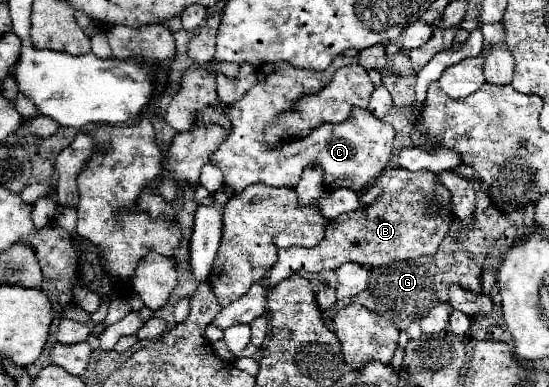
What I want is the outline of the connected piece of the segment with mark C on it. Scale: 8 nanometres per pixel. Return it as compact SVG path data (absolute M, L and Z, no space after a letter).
M338 56L332 60L332 64L322 70L322 72L314 72L314 70L304 70L304 68L294 68L292 64L286 64L286 62L278 62L276 66L274 64L264 64L260 68L262 72L262 78L256 86L252 86L244 98L234 104L234 106L228 106L226 112L230 114L230 120L232 120L232 134L228 136L228 140L223 142L218 150L212 155L212 162L222 170L224 174L224 184L234 188L234 192L242 192L246 186L250 184L256 184L256 182L262 182L262 184L268 184L268 186L288 186L288 188L294 188L300 180L300 174L306 166L310 164L320 164L324 168L324 182L328 188L350 188L354 192L362 190L364 186L370 184L370 180L378 178L380 172L386 168L388 160L392 158L392 150L394 150L394 128L392 124L388 122L382 122L378 120L376 116L372 116L368 110L360 110L356 108L352 112L352 116L342 122L342 124L322 124L318 126L316 130L312 130L312 134L304 140L290 140L286 144L280 144L278 148L268 148L264 142L262 142L262 136L264 136L264 126L268 126L272 120L276 120L280 116L280 112L286 112L294 106L294 102L306 94L316 94L318 88L322 90L322 86L328 82L328 78L334 76L334 72L342 66L350 66L350 64L356 64L356 58L348 58L348 56Z

